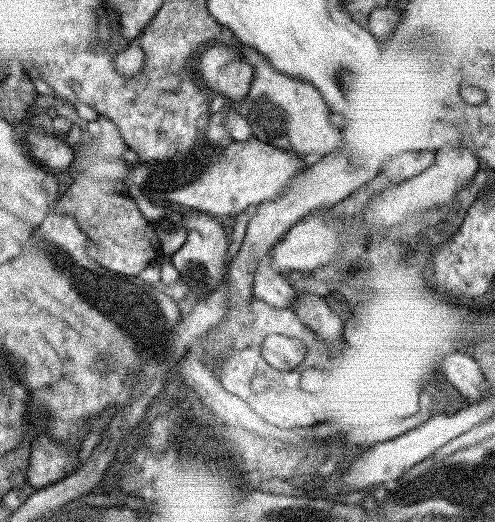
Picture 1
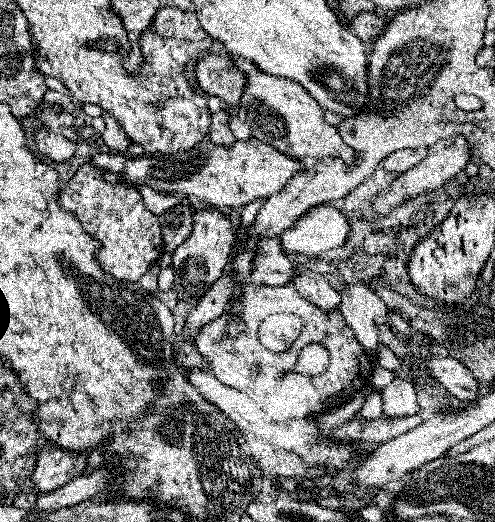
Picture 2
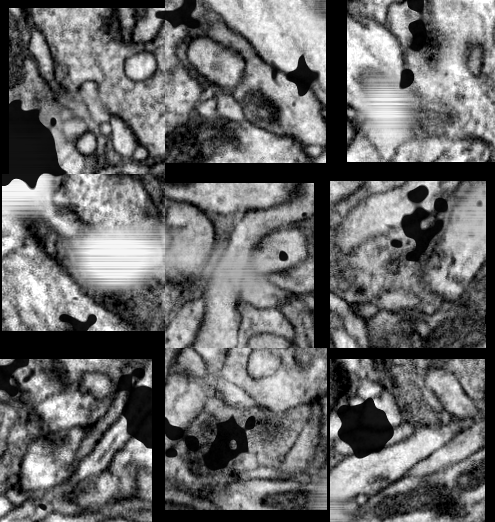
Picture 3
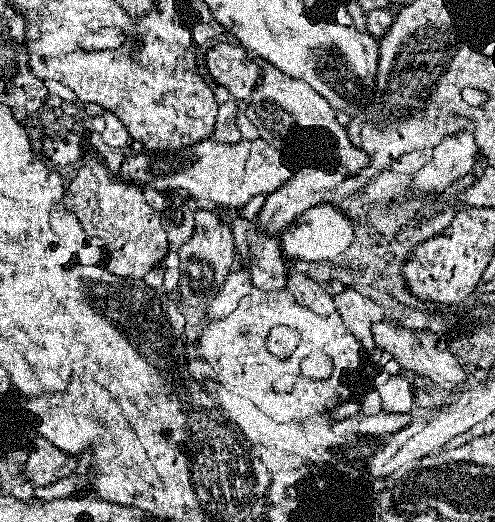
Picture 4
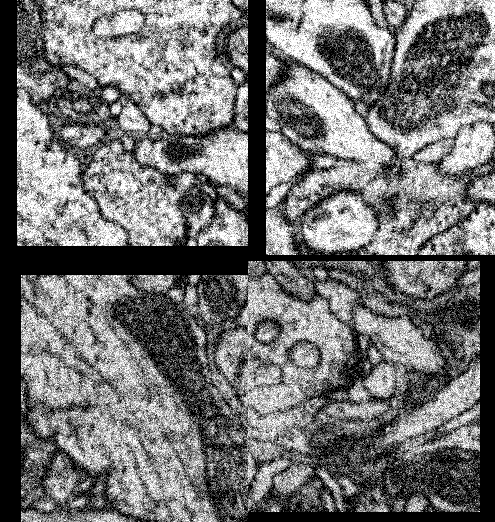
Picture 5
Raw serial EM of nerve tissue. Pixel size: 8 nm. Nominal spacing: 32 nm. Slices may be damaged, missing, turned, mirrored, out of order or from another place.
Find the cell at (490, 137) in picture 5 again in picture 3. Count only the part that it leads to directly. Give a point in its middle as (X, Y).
(376, 216)

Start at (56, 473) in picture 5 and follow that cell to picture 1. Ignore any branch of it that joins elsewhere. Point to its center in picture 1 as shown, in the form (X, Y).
(49, 464)

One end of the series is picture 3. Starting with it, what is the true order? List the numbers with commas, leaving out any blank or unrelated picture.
3, 1, 2, 4, 5

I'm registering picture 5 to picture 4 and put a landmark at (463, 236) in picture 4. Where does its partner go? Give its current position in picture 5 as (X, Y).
(481, 229)

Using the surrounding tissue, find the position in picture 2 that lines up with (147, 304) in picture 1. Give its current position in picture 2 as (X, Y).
(144, 315)

